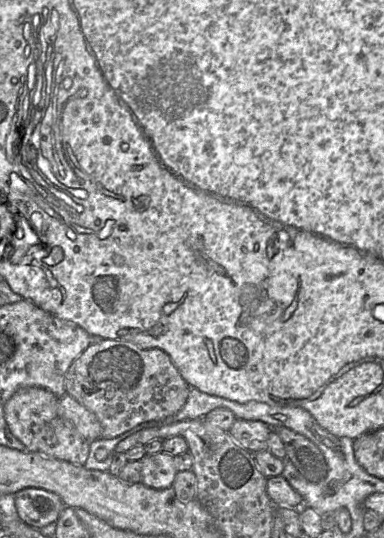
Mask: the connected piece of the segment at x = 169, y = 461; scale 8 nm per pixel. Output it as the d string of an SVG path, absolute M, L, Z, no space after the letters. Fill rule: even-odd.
M164 451L146 454L141 460L142 483L150 488L165 489L172 486L177 469L174 456Z

